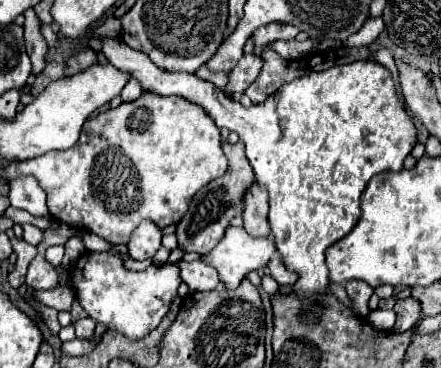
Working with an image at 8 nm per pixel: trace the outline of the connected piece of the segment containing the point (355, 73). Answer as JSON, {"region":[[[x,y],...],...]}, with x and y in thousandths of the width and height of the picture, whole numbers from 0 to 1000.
{"region":[[[236,103],[231,147],[249,163],[254,179],[308,212],[327,245],[367,261],[395,255],[422,266],[426,277],[458,288],[494,348],[540,359],[544,380],[558,391],[558,418],[576,457],[580,495],[590,505],[603,505],[612,533],[612,620],[626,674],[649,734],[676,750],[662,788],[689,821],[698,821],[698,837],[689,837],[680,859],[703,875],[726,870],[735,848],[726,810],[753,772],[735,701],[739,679],[785,636],[794,636],[794,625],[807,614],[816,592],[816,527],[844,473],[871,462],[907,462],[921,418],[930,418],[934,397],[943,391],[943,348],[934,337],[934,315],[898,266],[889,201],[848,163],[812,163],[671,212],[635,234],[635,245],[608,261],[594,283],[553,293],[540,272],[522,272],[494,234],[449,212],[444,201],[363,190],[327,141],[286,125],[281,114],[272,114],[272,103]]]}

